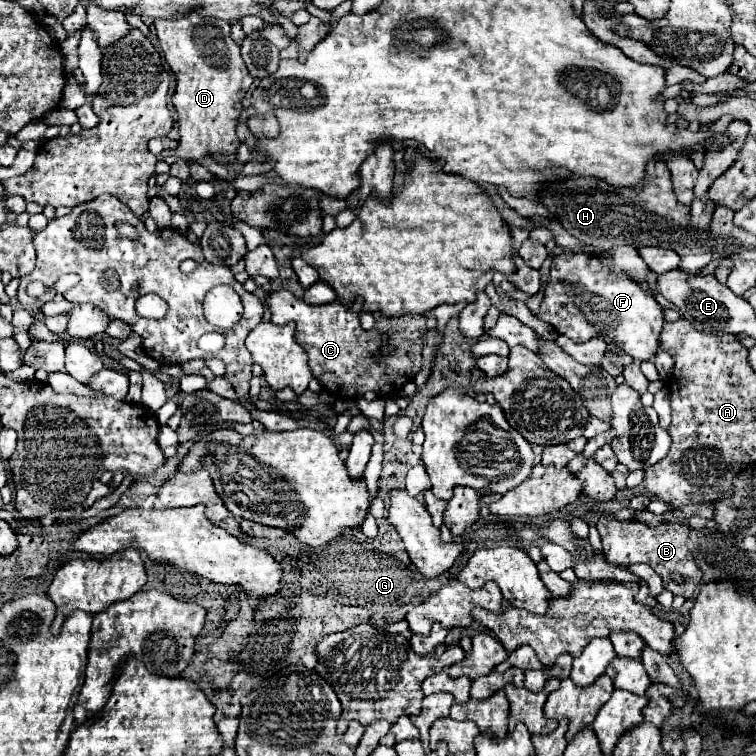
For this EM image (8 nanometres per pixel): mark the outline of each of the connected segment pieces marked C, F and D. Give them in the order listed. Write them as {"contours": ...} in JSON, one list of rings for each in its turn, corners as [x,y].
{"contours":[[[[277,290],[267,296],[267,306],[273,324],[287,324],[291,320],[297,324],[297,342],[309,354],[313,376],[327,392],[339,394],[339,398],[359,398],[367,390],[379,396],[393,396],[421,370],[421,336],[427,330],[425,316],[381,316],[375,324],[377,330],[363,330],[359,314],[341,306],[339,300],[311,306],[295,298],[289,290]]],[[[563,252],[551,262],[551,280],[537,314],[539,320],[551,324],[557,334],[575,342],[587,342],[595,336],[617,344],[635,360],[651,360],[659,350],[659,334],[665,318],[663,308],[627,274],[613,274],[611,266],[587,252]]],[[[195,10],[193,14],[179,20],[155,20],[155,28],[157,28],[157,38],[163,48],[165,60],[177,78],[177,86],[171,102],[177,110],[177,124],[179,124],[181,138],[175,154],[181,158],[193,158],[193,160],[201,160],[213,154],[221,154],[221,156],[237,154],[239,140],[237,140],[235,128],[243,112],[241,100],[245,98],[249,86],[253,84],[253,78],[245,68],[245,62],[239,54],[239,46],[229,36],[229,22],[217,20],[217,18],[203,18],[199,10]]]]}

